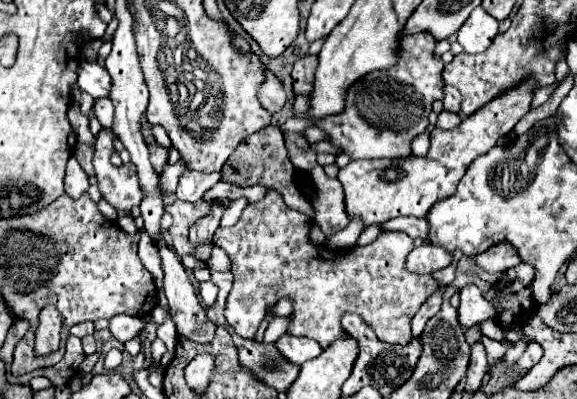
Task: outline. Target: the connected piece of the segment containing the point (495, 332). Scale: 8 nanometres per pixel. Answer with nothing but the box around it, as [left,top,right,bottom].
[481,320,506,341]

